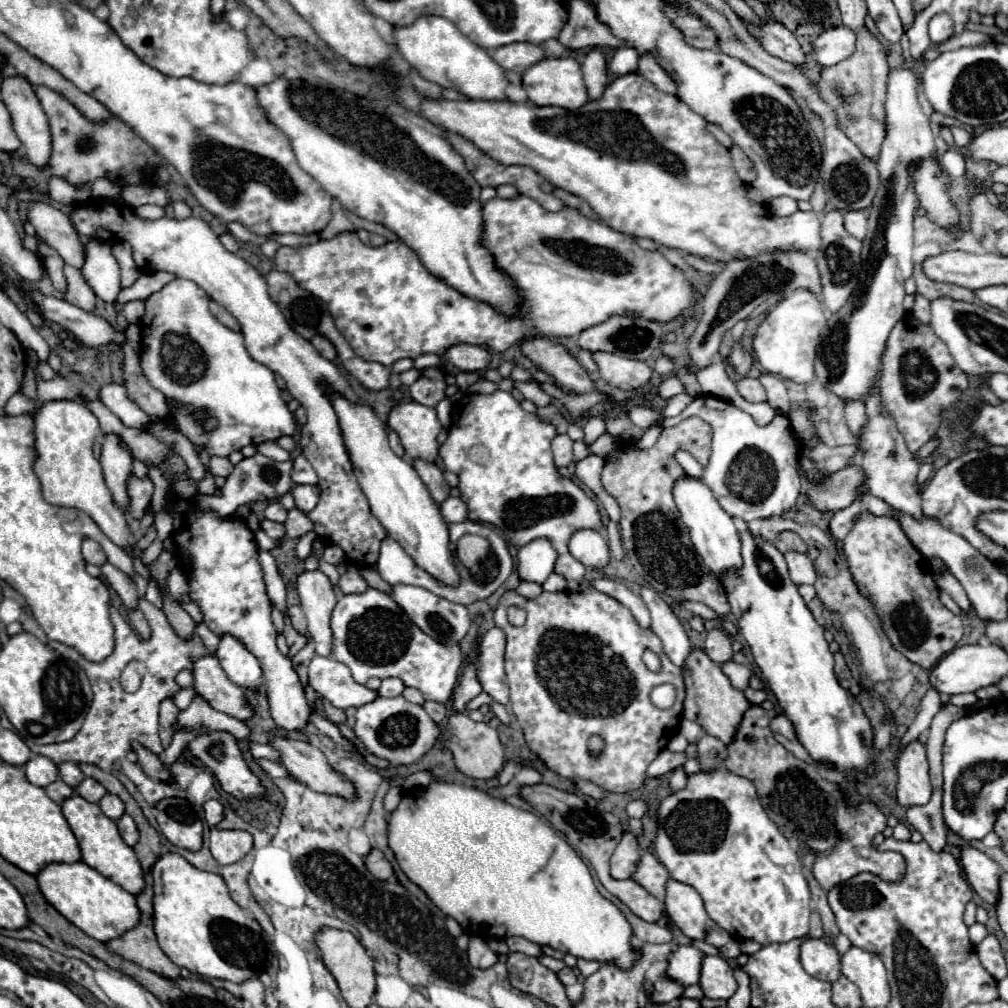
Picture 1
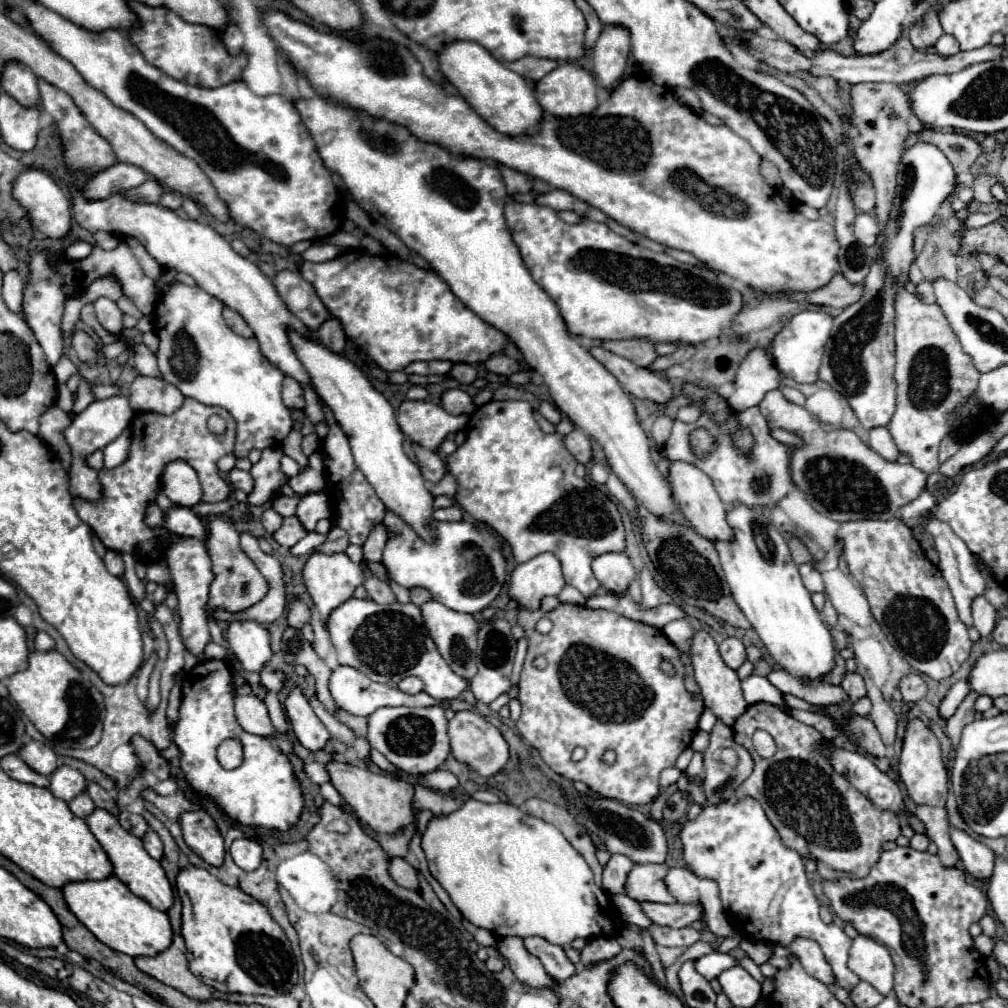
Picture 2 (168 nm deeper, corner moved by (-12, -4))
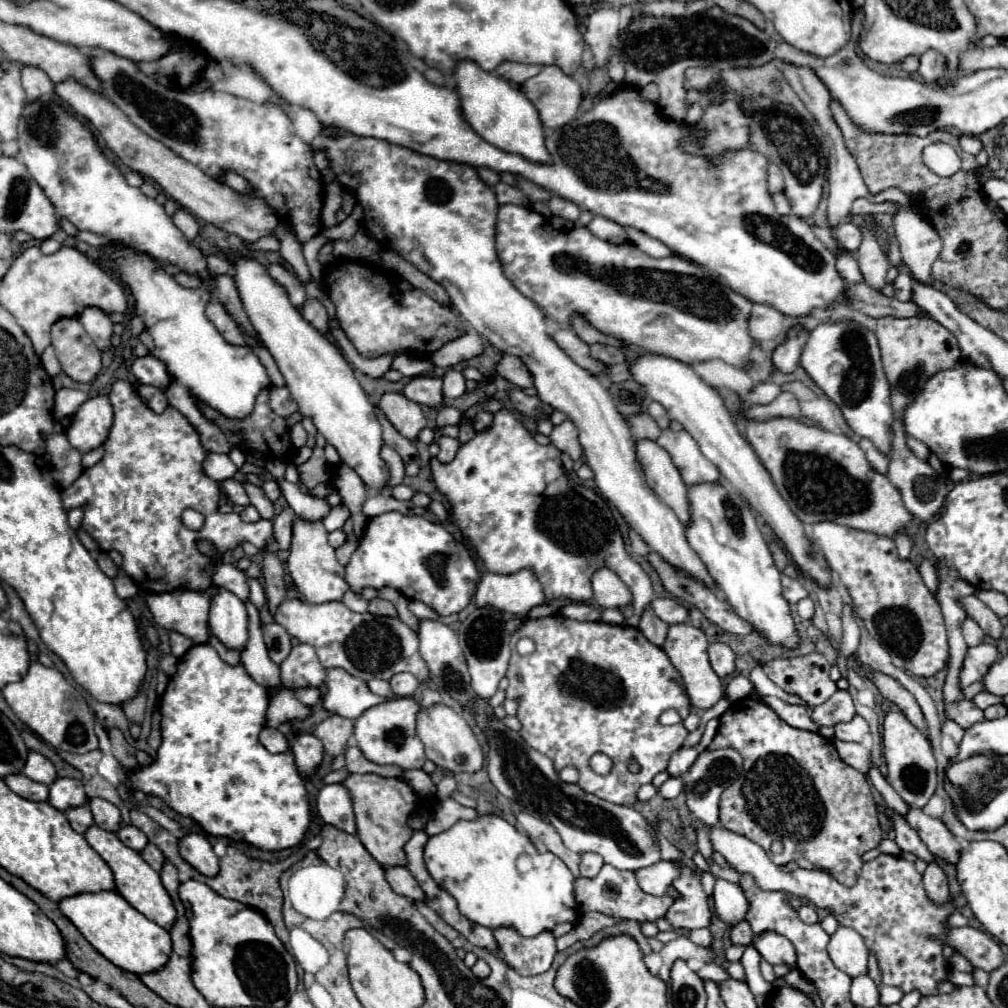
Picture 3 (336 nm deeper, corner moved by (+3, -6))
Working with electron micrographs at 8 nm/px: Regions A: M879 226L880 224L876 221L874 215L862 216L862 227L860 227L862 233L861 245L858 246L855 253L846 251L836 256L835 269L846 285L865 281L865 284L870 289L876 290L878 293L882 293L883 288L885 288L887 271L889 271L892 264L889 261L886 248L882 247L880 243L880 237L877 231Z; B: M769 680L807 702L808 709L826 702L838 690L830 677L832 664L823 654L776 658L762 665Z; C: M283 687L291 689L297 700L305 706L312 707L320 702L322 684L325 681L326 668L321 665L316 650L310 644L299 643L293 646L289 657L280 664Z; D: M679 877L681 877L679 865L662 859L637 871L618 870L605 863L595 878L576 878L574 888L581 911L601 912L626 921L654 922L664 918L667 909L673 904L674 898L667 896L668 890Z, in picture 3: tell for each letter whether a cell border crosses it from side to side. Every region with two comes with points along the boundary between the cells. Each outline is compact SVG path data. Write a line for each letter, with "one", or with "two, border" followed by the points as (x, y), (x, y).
A: two, border (854, 253), (853, 255), (863, 280)
B: one
C: two, border (320, 688), (303, 686), (291, 689)
D: two, border (635, 871), (638, 885), (646, 893), (666, 896)

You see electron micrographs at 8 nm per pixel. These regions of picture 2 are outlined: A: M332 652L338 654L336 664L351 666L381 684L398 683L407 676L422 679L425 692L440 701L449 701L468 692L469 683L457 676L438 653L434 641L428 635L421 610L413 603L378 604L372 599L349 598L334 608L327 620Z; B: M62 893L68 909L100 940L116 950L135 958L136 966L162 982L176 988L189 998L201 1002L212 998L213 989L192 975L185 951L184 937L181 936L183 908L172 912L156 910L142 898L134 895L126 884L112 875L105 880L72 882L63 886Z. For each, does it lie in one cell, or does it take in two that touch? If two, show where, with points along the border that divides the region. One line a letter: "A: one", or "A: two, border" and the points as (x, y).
A: one
B: two, border (168, 914), (167, 918), (172, 930), (170, 945), (155, 955), (137, 956), (135, 958)

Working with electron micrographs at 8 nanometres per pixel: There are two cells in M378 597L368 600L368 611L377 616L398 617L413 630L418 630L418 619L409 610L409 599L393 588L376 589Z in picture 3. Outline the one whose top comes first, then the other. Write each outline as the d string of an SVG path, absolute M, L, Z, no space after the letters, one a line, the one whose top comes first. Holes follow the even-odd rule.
M389 587L376 589L376 592L378 592L378 597L389 600L389 602L393 604L393 607L396 608L398 618L401 619L402 622L405 622L405 624L413 628L413 630L418 630L418 619L409 610L408 598L405 598L401 592Z
M376 597L368 600L368 611L370 614L377 616L392 616L398 617L396 608L389 600L384 600L381 597Z

